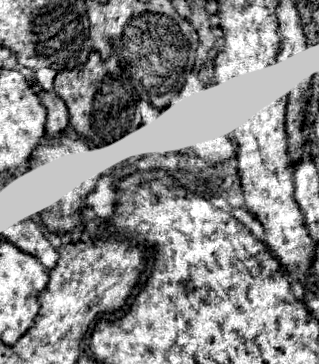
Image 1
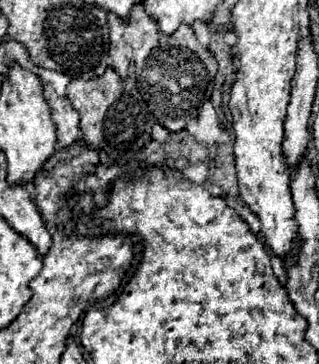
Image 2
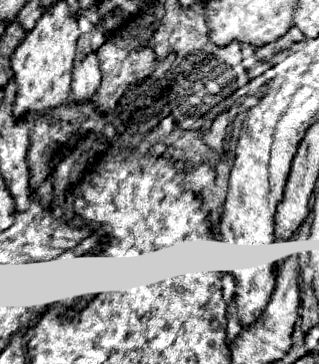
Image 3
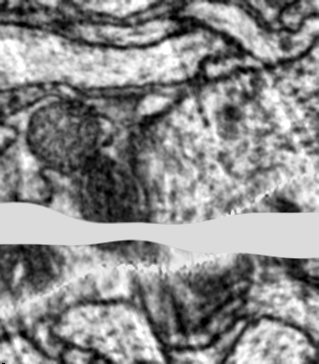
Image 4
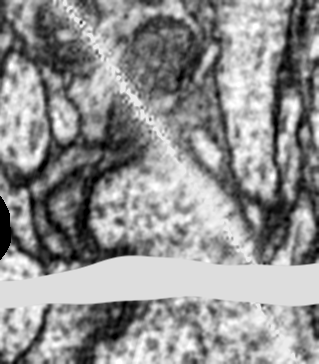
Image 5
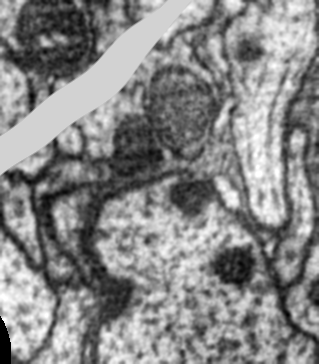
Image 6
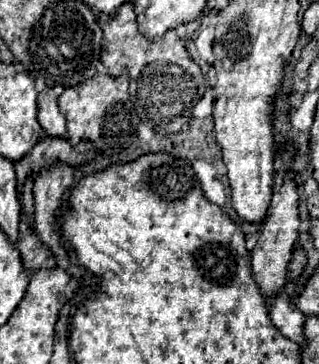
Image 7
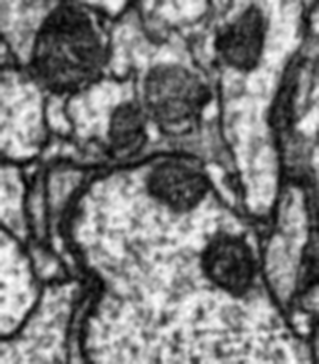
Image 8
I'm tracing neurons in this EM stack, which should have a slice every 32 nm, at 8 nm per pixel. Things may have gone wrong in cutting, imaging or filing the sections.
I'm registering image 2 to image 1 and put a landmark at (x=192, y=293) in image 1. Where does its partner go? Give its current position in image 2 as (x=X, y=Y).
(x=182, y=280)

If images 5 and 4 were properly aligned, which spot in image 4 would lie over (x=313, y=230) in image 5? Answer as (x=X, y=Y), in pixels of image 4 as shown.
(x=233, y=11)

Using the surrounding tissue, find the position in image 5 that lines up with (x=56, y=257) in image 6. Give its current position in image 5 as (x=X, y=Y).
(x=47, y=240)

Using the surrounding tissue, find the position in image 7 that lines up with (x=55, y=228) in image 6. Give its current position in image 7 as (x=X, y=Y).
(x=35, y=213)

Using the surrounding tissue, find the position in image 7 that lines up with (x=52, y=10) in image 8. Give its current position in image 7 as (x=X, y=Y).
(x=46, y=2)

